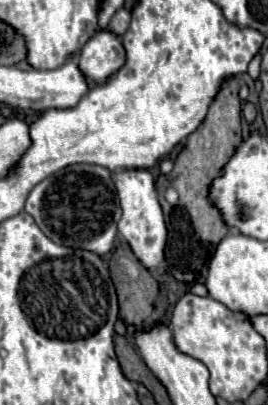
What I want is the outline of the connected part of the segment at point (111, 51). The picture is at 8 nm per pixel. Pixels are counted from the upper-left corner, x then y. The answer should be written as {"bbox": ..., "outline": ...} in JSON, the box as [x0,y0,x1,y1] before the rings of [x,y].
{"bbox":[77,31,125,83],"outline":[[[97,31],[81,49],[77,63],[89,81],[105,83],[125,63],[123,43],[111,31]]]}

